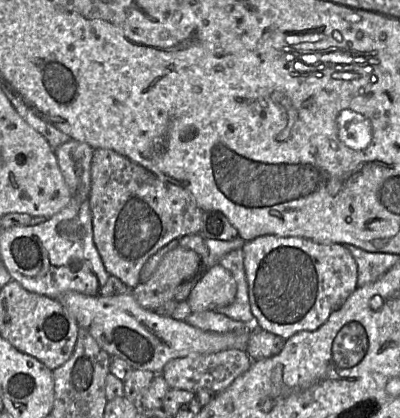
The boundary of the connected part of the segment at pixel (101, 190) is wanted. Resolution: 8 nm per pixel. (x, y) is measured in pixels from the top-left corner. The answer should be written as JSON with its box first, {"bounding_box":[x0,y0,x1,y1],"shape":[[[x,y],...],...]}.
{"bounding_box":[89,149,202,289],"shape":[[[94,149],[89,204],[92,213],[93,241],[105,269],[129,289],[141,282],[140,271],[150,257],[172,240],[199,233],[201,229],[202,210],[190,192],[162,181],[146,168],[109,149]]]}

